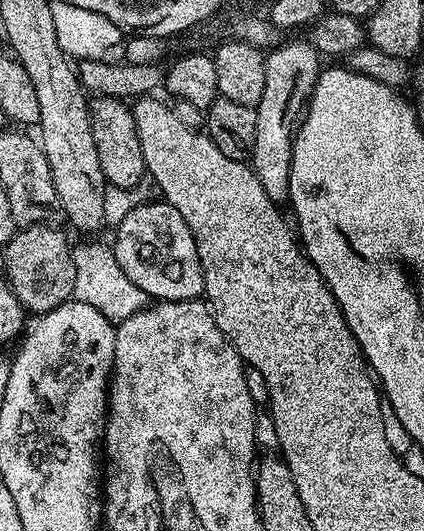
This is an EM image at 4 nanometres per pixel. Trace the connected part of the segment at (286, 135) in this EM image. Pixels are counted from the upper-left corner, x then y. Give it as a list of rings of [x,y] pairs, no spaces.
[[[307,39],[288,40],[276,45],[264,57],[266,86],[262,98],[255,106],[256,141],[250,157],[250,167],[270,199],[287,201],[290,162],[292,161],[292,137],[309,96],[322,71],[321,53]]]

